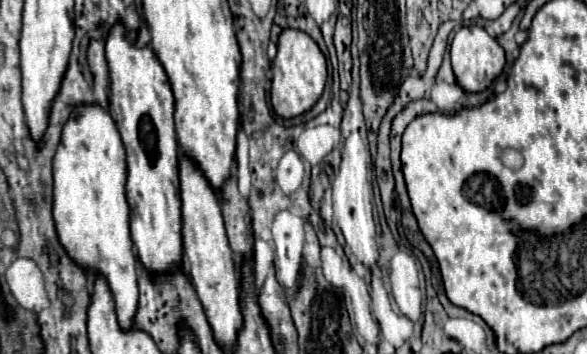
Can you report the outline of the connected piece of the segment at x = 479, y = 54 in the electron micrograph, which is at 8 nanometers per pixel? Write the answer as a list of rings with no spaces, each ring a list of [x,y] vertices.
[[[476,25],[462,27],[456,31],[456,35],[452,39],[450,57],[452,57],[452,69],[456,75],[456,83],[466,93],[480,93],[480,91],[488,89],[490,83],[502,73],[502,69],[506,65],[504,49],[498,45],[498,41],[492,39],[482,27],[476,27]]]

